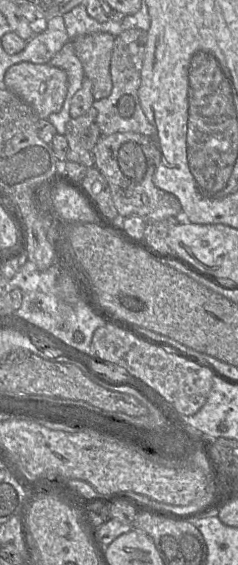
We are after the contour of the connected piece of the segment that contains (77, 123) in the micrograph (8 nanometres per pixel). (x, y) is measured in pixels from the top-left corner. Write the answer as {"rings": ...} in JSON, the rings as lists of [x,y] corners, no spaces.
{"rings":[[[92,107],[86,114],[71,118],[65,136],[69,144],[67,160],[91,168],[95,166],[94,148],[102,134],[96,122],[97,111]]]}

